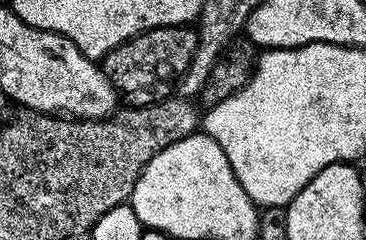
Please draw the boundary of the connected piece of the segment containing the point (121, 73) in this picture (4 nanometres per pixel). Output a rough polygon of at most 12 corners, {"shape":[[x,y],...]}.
{"shape":[[149,29],[103,59],[130,106],[156,105],[189,69],[198,30]]}

